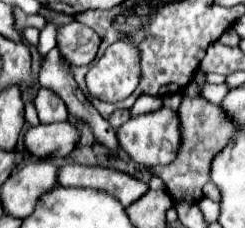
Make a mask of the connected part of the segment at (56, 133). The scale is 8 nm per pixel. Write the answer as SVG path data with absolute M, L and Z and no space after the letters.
M51 123L37 125L25 133L25 149L39 159L47 157L65 157L73 151L79 133L69 123Z

